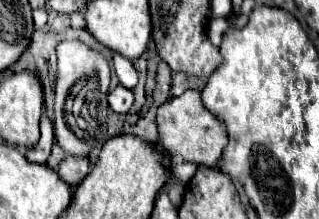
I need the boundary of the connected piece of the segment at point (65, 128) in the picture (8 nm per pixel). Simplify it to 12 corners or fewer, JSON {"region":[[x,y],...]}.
{"region":[[56,47],[56,143],[88,155],[108,139],[108,61]]}

